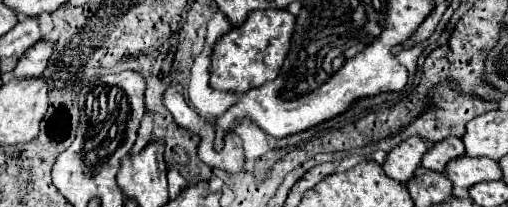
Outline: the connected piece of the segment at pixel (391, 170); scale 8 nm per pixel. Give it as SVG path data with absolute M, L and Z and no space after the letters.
M409 137L387 155L387 161L383 163L383 171L391 179L407 183L409 179L413 179L415 169L419 167L425 151L427 145L421 137Z

